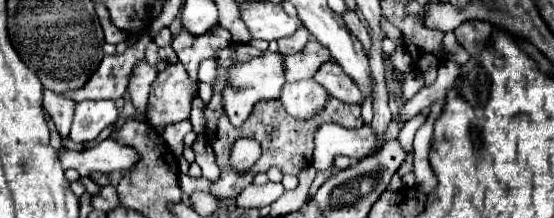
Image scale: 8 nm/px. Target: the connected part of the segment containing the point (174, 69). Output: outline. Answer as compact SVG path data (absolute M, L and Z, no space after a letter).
M168 64L166 70L158 72L152 82L146 120L156 130L162 130L168 124L186 120L190 116L190 102L196 86L186 78L184 66Z

